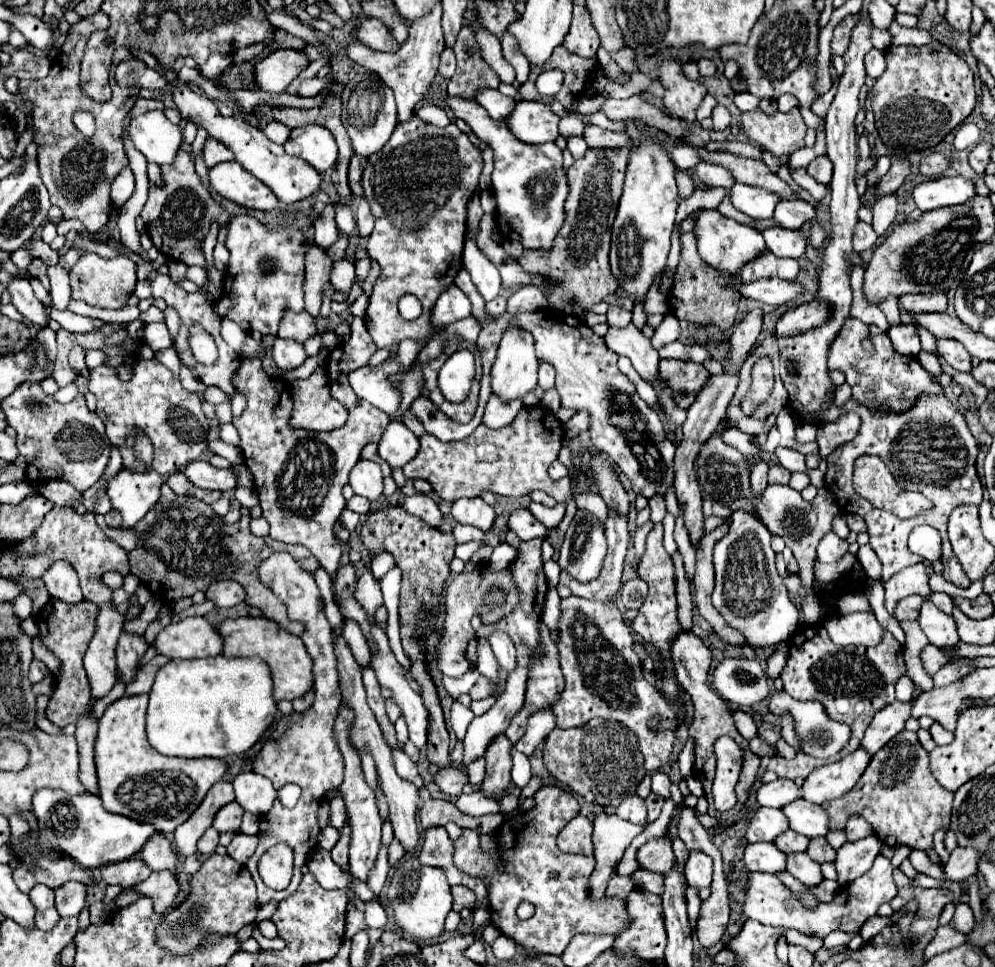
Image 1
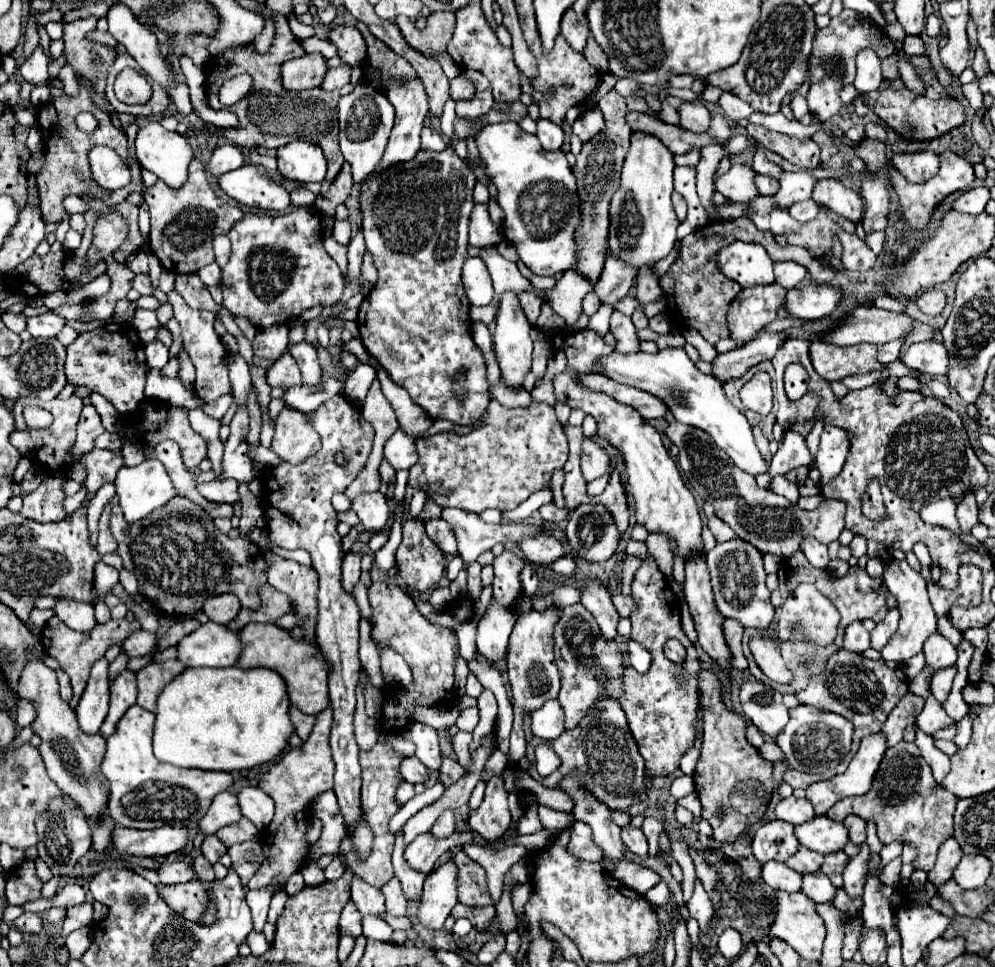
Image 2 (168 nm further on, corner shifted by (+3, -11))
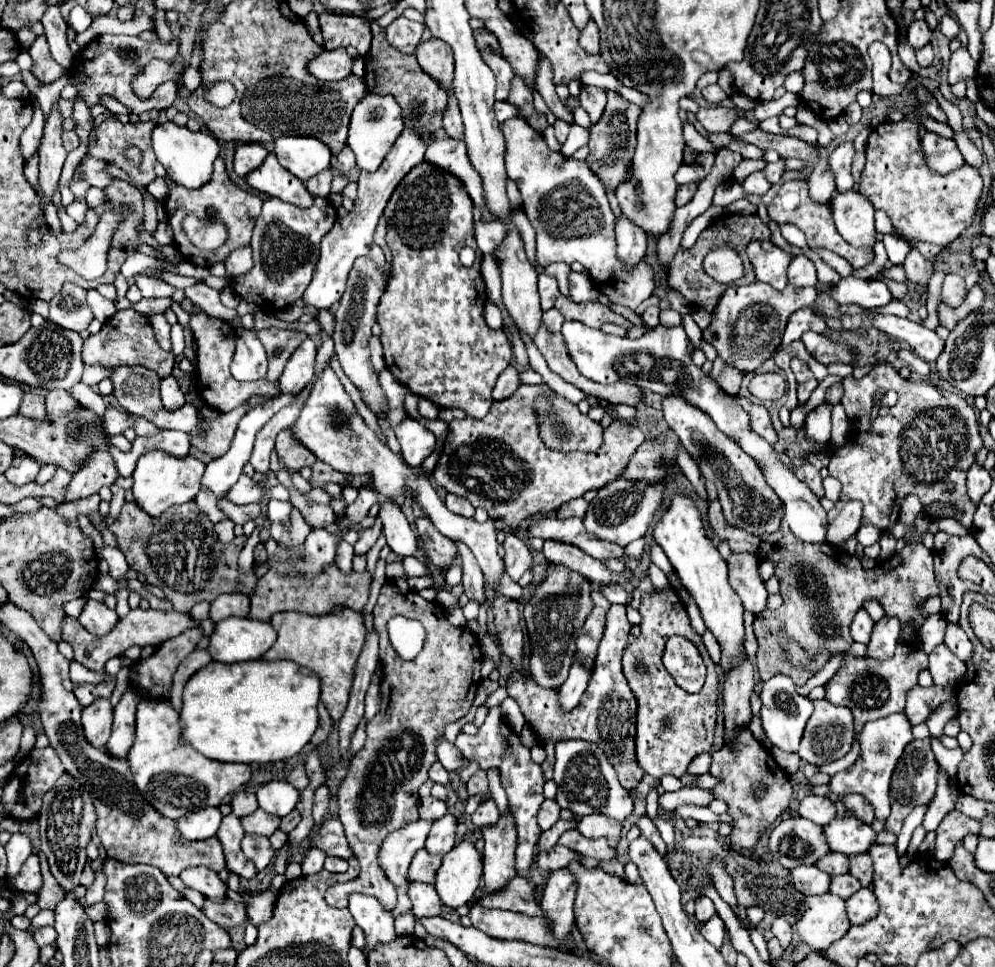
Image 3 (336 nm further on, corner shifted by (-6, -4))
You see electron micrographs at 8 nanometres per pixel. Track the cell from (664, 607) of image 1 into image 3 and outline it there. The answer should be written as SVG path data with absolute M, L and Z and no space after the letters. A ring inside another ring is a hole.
M665 587L665 589L655 589L645 593L641 599L641 607L639 613L643 617L641 621L641 637L633 639L625 649L622 656L622 667L631 691L637 697L637 741L635 741L635 749L637 749L637 763L641 765L641 769L655 777L661 779L663 775L675 775L675 777L683 777L687 771L687 765L691 763L691 759L703 751L709 751L713 745L713 729L715 729L715 713L717 713L717 697L719 697L719 679L717 679L717 671L715 671L715 663L711 661L701 635L697 635L691 627L689 615L685 611L685 605L681 601L681 597L677 595L677 591L673 591L673 587ZM671 635L683 635L689 641L693 641L699 651L701 657L707 665L707 681L703 685L703 689L699 693L685 693L681 687L677 687L677 683L673 681L673 677L667 673L661 655L665 651L665 643Z

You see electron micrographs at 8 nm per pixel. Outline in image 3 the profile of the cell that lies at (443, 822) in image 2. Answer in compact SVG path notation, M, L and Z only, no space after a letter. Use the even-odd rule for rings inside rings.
M447 813L433 823L425 849L429 853L449 853L455 845L455 837L457 837L457 817L453 813Z

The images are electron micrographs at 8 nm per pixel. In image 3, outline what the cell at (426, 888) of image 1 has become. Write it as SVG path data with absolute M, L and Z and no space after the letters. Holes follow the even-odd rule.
M461 841L443 857L443 863L437 871L435 889L449 909L467 905L475 895L479 877L483 873L481 855L477 853L471 841Z

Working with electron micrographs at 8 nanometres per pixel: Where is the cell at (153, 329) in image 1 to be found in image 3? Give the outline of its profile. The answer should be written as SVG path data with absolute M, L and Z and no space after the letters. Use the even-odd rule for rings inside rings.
M179 323L171 327L171 341L173 341L173 353L175 355L183 353L183 327Z

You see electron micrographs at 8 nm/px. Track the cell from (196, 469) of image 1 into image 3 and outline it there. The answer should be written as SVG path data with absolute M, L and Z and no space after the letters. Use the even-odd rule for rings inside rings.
M241 475L239 481L225 493L225 499L237 505L245 505L245 503L259 503L265 497L265 491L259 483L255 483L251 477Z

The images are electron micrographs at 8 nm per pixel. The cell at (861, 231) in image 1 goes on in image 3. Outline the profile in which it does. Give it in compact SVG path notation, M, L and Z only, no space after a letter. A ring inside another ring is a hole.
M785 181L777 193L777 197L767 205L767 213L775 223L793 223L797 225L805 237L809 247L827 247L829 251L845 257L855 269L865 267L875 259L873 251L861 251L861 247L853 247L851 243L845 243L841 235L837 235L833 217L831 217L831 207L829 205L815 205L809 195L807 195L807 183L805 181Z

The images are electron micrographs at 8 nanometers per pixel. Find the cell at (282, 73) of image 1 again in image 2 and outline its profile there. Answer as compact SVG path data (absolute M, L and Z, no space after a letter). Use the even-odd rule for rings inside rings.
M306 54L296 60L288 60L282 66L282 82L286 90L298 92L306 88L320 88L328 72L326 58L322 54Z

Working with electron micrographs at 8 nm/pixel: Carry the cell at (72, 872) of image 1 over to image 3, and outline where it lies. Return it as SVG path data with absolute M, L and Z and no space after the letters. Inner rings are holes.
M33 853L29 857L29 861L25 861L25 865L21 867L19 875L15 877L15 885L21 893L37 893L43 885L41 881L41 869L39 869L39 857Z

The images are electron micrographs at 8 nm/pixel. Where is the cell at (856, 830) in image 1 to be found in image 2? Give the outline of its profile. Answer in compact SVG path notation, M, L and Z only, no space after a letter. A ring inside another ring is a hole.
M848 816L844 820L844 826L848 826L848 834L850 834L850 842L854 844L862 844L866 840L866 822L860 816Z

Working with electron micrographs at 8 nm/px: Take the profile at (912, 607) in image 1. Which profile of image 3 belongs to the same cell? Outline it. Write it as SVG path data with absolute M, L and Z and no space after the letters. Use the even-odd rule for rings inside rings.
M883 617L879 623L875 623L871 641L867 645L869 647L867 655L875 659L893 657L899 641L899 629L901 629L901 623L897 617Z

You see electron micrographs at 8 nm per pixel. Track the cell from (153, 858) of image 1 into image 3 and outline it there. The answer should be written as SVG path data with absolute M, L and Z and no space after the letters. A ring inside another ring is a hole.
M189 867L179 877L187 887L191 887L211 899L221 899L227 893L225 883L221 883L217 873L209 871L207 867Z

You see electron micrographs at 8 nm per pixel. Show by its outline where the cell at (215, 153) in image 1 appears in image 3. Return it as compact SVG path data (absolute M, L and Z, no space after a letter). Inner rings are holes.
M243 143L235 149L235 159L233 159L233 169L239 177L245 177L249 171L261 165L265 159L267 149L263 145L253 145L253 143Z

